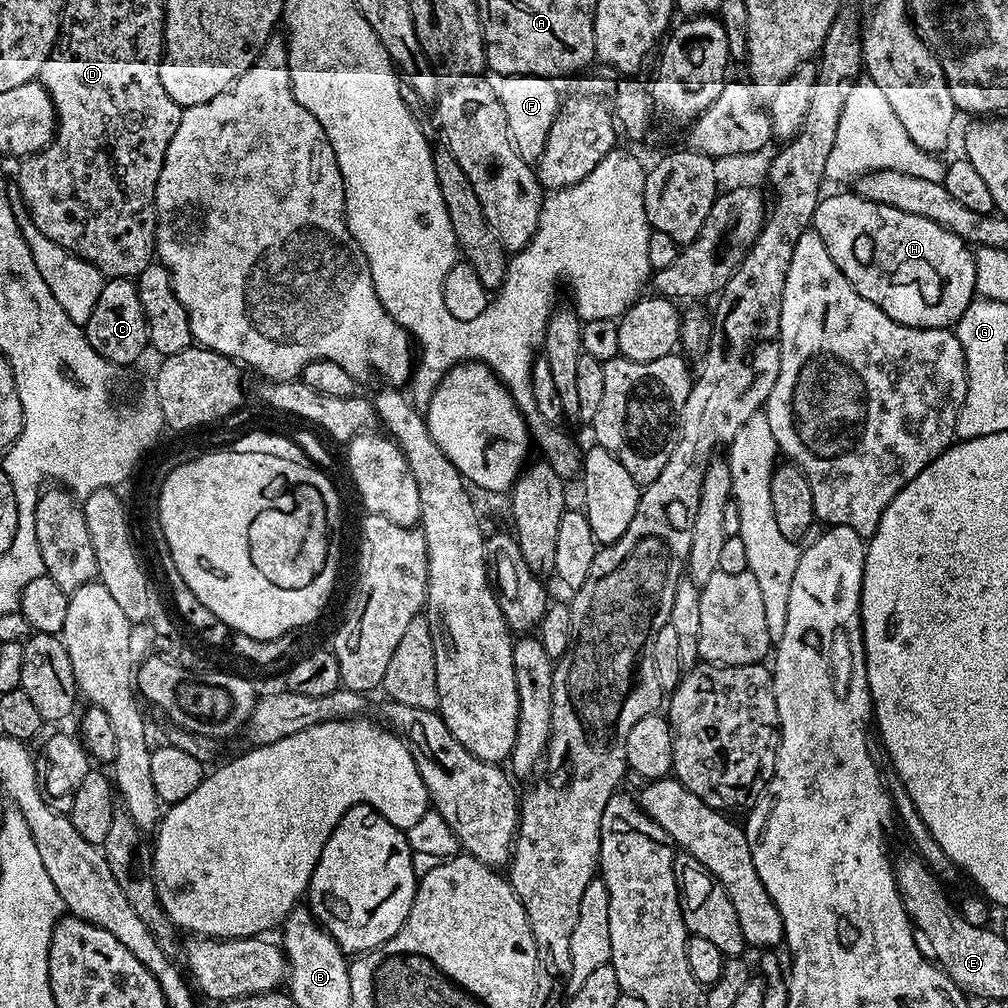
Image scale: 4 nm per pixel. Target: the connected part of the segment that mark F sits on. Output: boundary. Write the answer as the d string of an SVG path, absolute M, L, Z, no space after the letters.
M493 75L491 82L494 94L498 94L498 102L506 112L506 126L518 154L526 163L535 165L546 146L550 126L554 126L554 118L560 113L562 97L556 89L557 81L541 76Z

